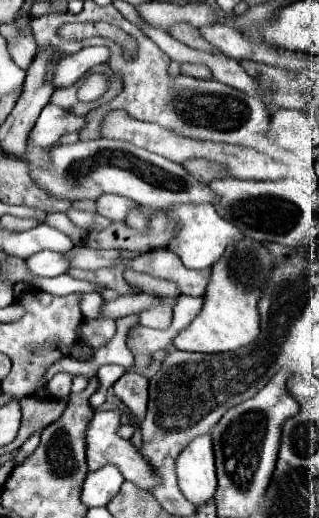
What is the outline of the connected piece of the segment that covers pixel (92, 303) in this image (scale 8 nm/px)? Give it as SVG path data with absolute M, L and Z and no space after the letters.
M85 293L81 297L81 311L87 319L103 317L103 297L99 293Z

